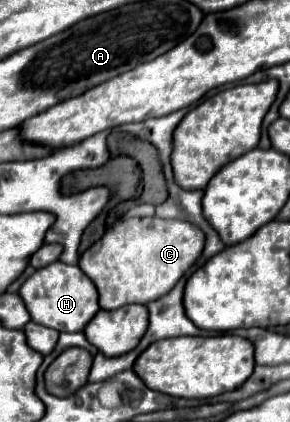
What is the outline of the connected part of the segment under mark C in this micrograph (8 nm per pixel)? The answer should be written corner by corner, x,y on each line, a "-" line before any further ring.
129,217
117,221
79,259
83,273
99,291
99,305
105,311
123,305
147,305
171,291
181,275
193,265
205,247
205,235
197,225
181,219

